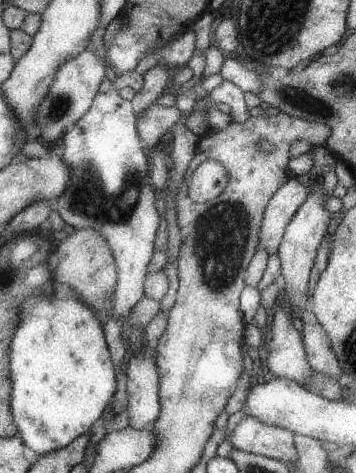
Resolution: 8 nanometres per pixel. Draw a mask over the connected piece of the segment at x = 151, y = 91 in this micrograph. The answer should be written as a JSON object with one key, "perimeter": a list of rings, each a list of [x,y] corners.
{"perimeter":[[[161,61],[142,75],[144,85],[129,102],[134,119],[140,118],[141,114],[162,95],[164,88],[169,85],[170,77],[171,71]]]}

